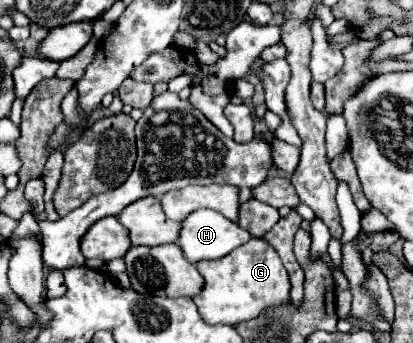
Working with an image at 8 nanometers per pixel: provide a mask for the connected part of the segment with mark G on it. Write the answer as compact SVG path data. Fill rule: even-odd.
M250 238L240 250L228 254L228 258L198 262L196 268L204 278L204 288L196 298L198 312L208 324L238 324L258 316L268 306L278 306L290 298L288 274L280 256L262 238Z

